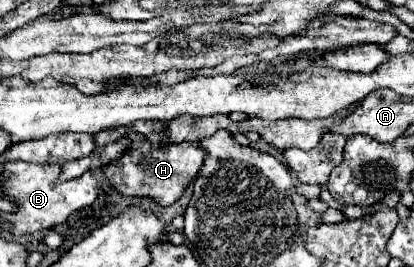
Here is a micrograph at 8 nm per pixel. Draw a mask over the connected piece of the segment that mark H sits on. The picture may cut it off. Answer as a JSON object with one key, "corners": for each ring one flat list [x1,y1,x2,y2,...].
{"corners":[[129,134,127,136,131,140,131,144,127,146,127,150,123,152,123,156,111,164,105,166,105,176,111,184,111,188,115,188,117,192,125,194,125,196,135,196,135,198,151,198,155,200,159,206,171,206,173,202,177,202,185,188,189,186,187,180,193,182,193,178,197,176,199,168,203,166,203,160,207,156,207,152,195,144,197,148,189,148,185,146,185,150,181,150,181,144,151,144,149,140,143,140,143,136,139,134]]}

